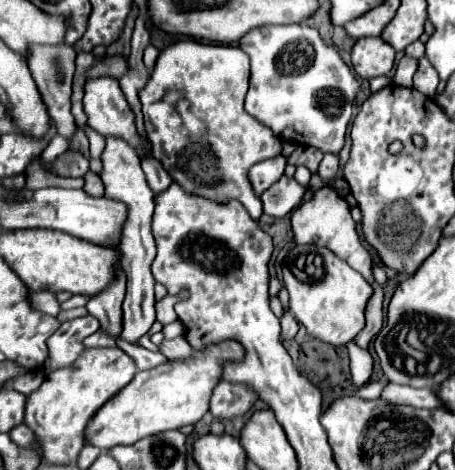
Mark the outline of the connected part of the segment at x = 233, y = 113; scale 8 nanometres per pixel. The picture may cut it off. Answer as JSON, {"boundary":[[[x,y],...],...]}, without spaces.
{"boundary":[[[181,40],[167,46],[159,54],[147,86],[139,92],[139,100],[143,104],[145,128],[153,146],[153,156],[167,168],[167,172],[171,172],[171,178],[179,182],[185,190],[215,202],[225,202],[231,198],[241,200],[251,218],[259,220],[259,216],[263,214],[261,200],[251,190],[247,170],[255,162],[283,154],[283,144],[271,130],[267,130],[245,112],[243,98],[247,94],[247,84],[249,56],[241,48]]]}

